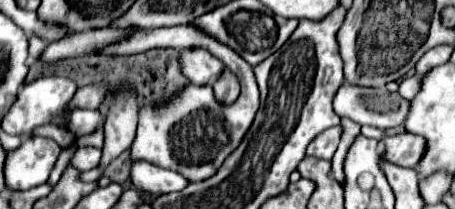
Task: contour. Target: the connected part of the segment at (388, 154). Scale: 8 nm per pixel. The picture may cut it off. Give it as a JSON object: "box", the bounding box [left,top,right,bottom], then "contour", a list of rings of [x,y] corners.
{"box":[383,132,427,168],"contour":[[[409,132],[399,134],[399,136],[387,136],[383,138],[383,144],[385,144],[383,156],[389,162],[405,166],[405,168],[417,168],[427,148],[427,142],[423,140],[423,136],[415,136]]]}

